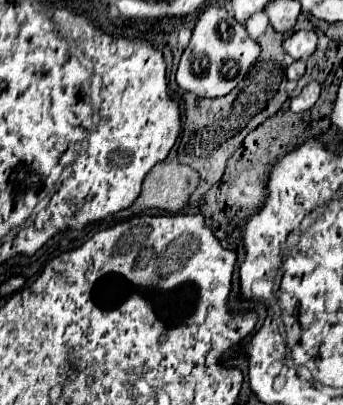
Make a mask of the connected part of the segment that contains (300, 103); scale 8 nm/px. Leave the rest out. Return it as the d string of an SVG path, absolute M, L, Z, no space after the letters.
M317 82L307 84L307 86L301 90L301 94L299 94L297 98L291 100L291 110L293 110L295 114L309 110L309 108L317 102L317 98L319 98L319 90L321 90L321 86L319 86Z

